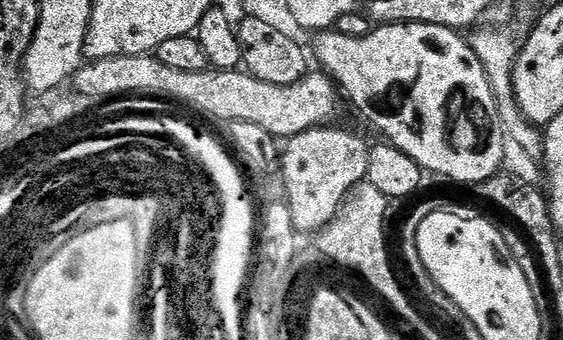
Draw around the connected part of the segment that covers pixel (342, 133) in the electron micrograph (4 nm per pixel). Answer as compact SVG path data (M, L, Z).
M337 126L311 128L291 137L283 145L279 179L284 179L284 196L297 233L319 233L338 214L345 194L368 174L368 149L360 136Z

